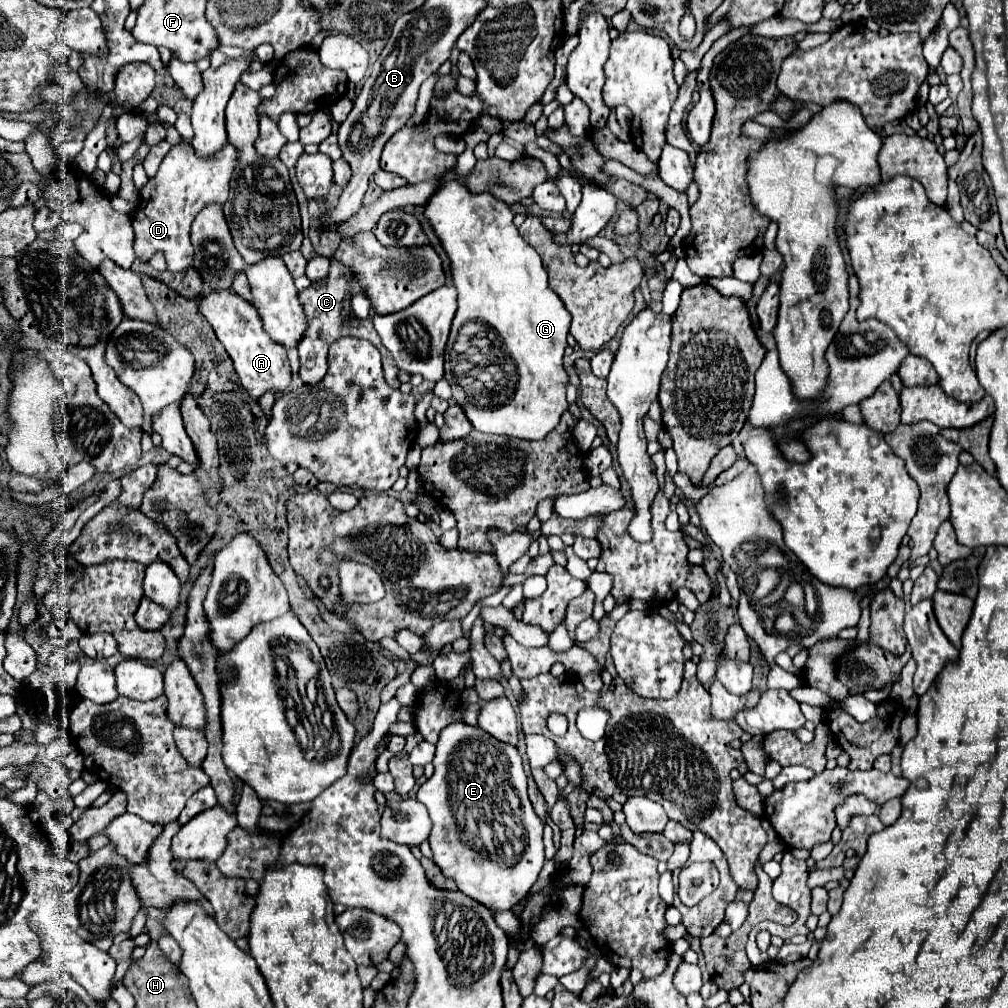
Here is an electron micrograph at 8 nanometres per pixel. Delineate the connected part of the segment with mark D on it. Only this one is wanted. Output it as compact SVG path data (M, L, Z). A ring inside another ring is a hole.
M183 141L173 145L165 155L155 177L139 191L139 207L133 215L135 229L135 255L149 261L155 251L163 251L169 271L183 271L193 263L193 247L189 241L189 231L195 215L207 203L225 203L229 195L231 173L239 161L239 151L227 143L219 153L211 157L199 157L193 145Z

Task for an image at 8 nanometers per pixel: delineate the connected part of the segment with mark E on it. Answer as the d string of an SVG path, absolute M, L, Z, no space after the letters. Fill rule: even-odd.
M459 719L447 725L447 729L439 735L433 767L433 777L429 777L417 791L417 799L427 807L433 823L429 835L433 861L447 877L457 881L457 889L465 895L483 903L491 911L511 909L535 885L545 861L543 821L531 807L527 775L517 749L497 741L481 727L467 725ZM459 815L479 815L485 823L507 823L507 827L513 827L513 839L509 845L515 851L515 843L519 843L519 857L515 857L515 865L483 857L479 851L467 847L461 841Z

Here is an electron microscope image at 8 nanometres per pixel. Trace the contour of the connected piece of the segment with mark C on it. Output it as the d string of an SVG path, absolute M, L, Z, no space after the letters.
M331 255L331 267L329 267L329 275L327 281L315 281L311 283L311 287L307 287L305 291L299 291L299 301L303 305L305 317L307 317L307 333L303 337L303 341L299 341L297 349L299 349L299 357L301 357L301 369L299 369L299 377L303 383L307 385L315 385L319 383L325 373L327 373L327 347L343 337L343 335L353 335L353 337L363 337L369 339L383 357L383 373L385 373L385 381L399 389L399 381L397 381L397 367L391 359L391 355L387 355L387 351L383 349L377 331L373 329L371 317L375 315L375 309L369 309L369 317L367 319L355 319L355 325L347 323L347 313L351 313L351 297L355 293L361 293L367 297L363 285L359 285L359 277L355 277L355 273L351 273L351 269L347 269L347 265L343 265L341 261L335 261L335 255Z

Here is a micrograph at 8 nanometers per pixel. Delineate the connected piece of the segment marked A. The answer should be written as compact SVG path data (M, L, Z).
M209 287L209 291L199 295L195 303L199 311L205 315L205 319L211 323L217 339L227 349L229 357L233 359L241 385L249 391L253 399L259 399L269 389L275 389L277 393L287 389L291 381L291 367L287 353L283 345L271 341L271 337L267 337L267 333L261 329L261 319L249 301L239 297L233 289L217 291Z

